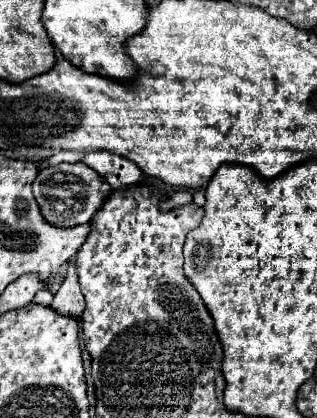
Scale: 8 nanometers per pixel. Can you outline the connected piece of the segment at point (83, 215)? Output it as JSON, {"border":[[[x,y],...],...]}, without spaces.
{"border":[[[61,162],[57,166],[43,168],[39,170],[33,182],[33,196],[39,202],[41,214],[45,216],[47,222],[61,228],[87,224],[95,214],[95,210],[99,210],[99,206],[103,204],[103,198],[107,198],[109,194],[111,194],[111,186],[85,164]]]}

